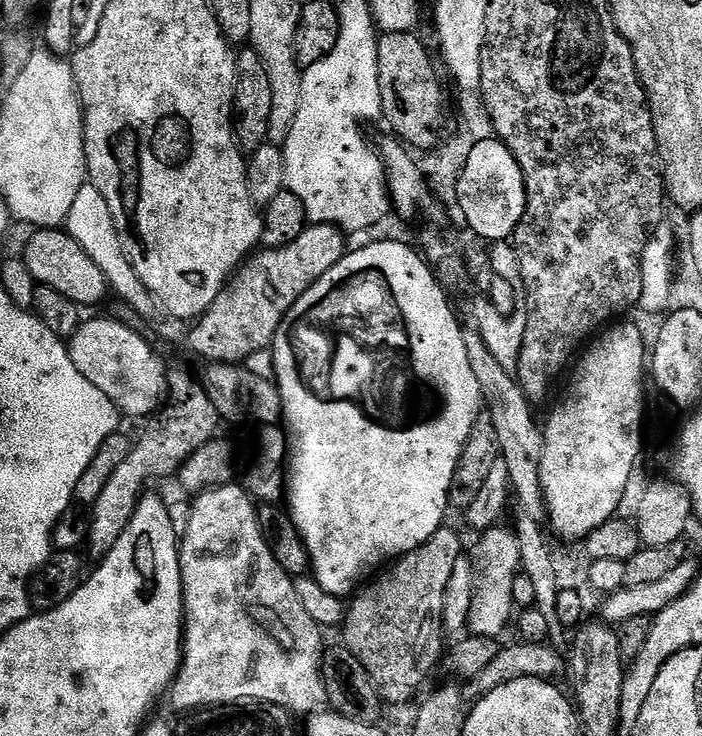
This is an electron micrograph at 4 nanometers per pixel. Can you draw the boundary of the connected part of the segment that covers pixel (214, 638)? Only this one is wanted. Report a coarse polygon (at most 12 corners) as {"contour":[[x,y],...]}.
{"contour":[[231,482],[178,544],[180,714],[329,703],[325,633]]}

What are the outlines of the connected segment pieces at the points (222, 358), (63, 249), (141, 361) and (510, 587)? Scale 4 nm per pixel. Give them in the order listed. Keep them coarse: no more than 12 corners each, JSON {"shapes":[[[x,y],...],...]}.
{"shapes":[[[312,224],[264,248],[191,325],[187,350],[243,365],[346,254]],[[60,228],[24,248],[37,285],[81,306],[110,292],[94,259]],[[85,319],[74,366],[125,417],[166,396],[164,364],[132,326]],[[511,527],[487,529],[470,551],[476,593],[468,628],[500,638],[521,571]]]}

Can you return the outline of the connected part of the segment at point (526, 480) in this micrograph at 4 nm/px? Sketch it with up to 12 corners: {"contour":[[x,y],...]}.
{"contour":[[465,331],[466,354],[498,434],[512,492],[546,516],[544,429],[520,382]]}

